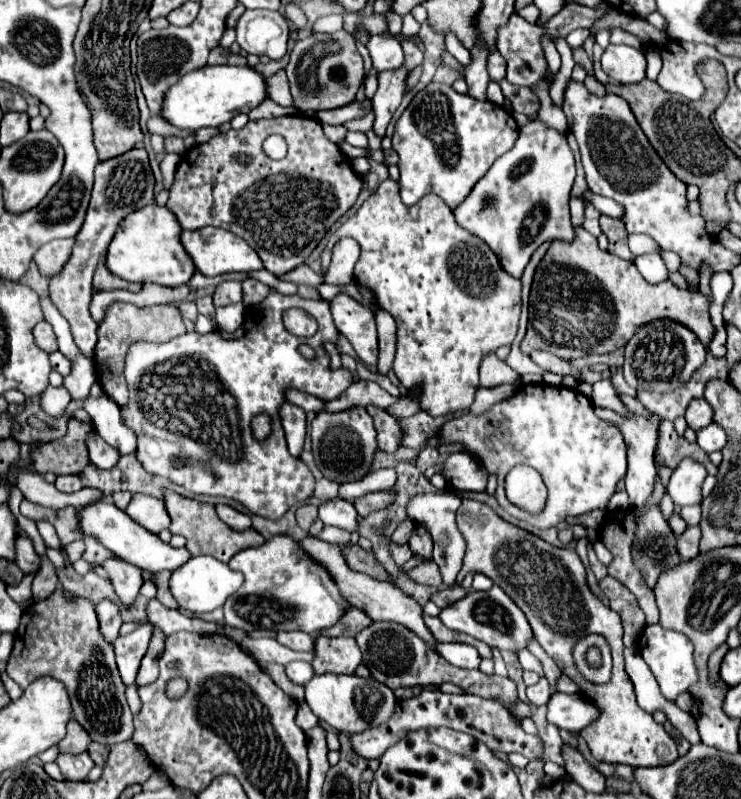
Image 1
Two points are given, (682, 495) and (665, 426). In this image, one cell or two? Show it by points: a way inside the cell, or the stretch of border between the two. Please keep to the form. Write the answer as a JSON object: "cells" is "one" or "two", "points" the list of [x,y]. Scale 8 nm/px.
{"cells":"two","points":[[673,471],[679,465],[679,462],[683,458],[688,457],[694,458],[695,460],[702,462],[703,466],[705,466],[706,468]]}

